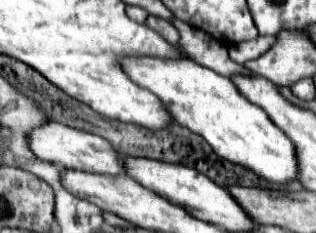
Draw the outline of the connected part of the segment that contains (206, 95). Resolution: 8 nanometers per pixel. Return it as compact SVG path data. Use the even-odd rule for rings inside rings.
M122 57L122 71L142 89L154 93L170 113L170 117L204 137L216 155L232 163L252 169L258 177L270 183L290 183L298 179L298 161L294 145L270 121L258 105L242 97L234 83L216 71L194 63L192 59L160 59L160 57Z

